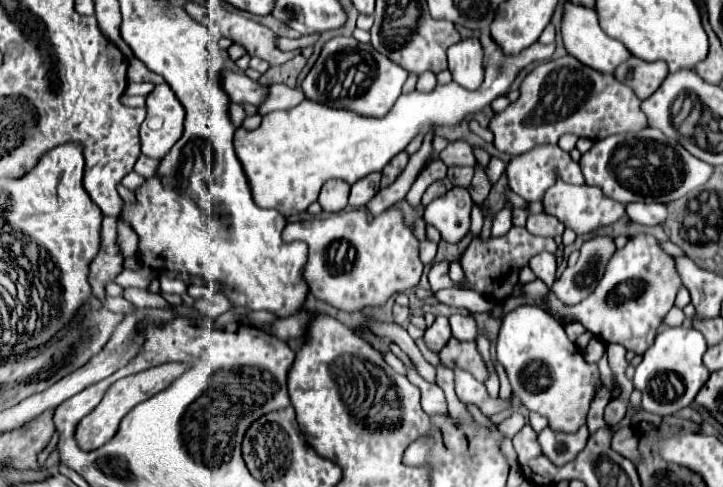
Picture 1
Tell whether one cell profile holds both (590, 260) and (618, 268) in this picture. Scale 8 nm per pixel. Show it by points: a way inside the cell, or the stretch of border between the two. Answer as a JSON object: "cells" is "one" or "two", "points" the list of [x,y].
{"cells":"two","points":[[585,300],[595,291],[616,249]]}

